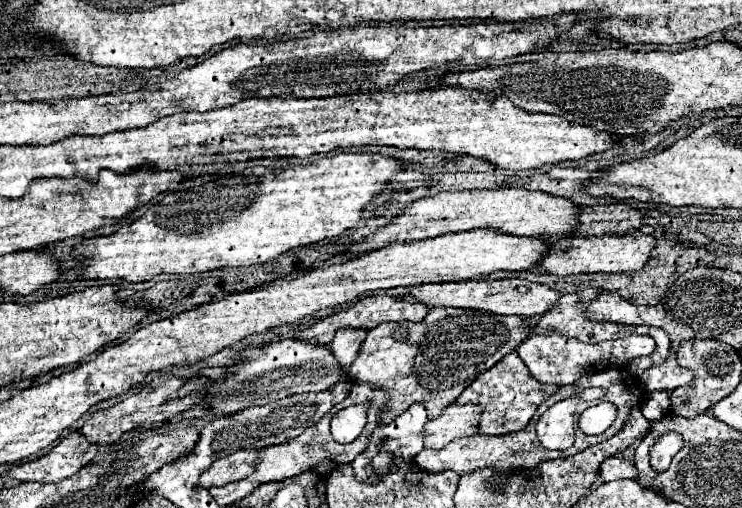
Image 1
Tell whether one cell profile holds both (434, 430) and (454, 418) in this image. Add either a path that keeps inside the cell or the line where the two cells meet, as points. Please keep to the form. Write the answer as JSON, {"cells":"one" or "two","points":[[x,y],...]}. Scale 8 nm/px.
{"cells":"one","points":[[445,425]]}

